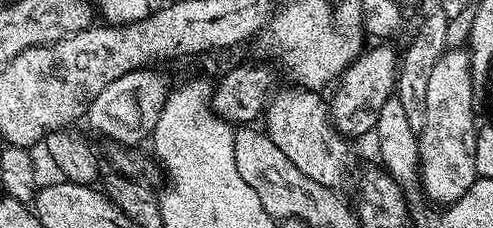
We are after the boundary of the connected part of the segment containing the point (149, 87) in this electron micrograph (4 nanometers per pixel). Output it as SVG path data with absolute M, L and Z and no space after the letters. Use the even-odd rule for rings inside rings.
M147 67L134 70L130 74L122 74L122 78L114 78L98 98L88 108L86 121L100 136L109 136L116 146L140 146L151 137L154 126L162 114L164 104L168 101L170 88L156 72Z

